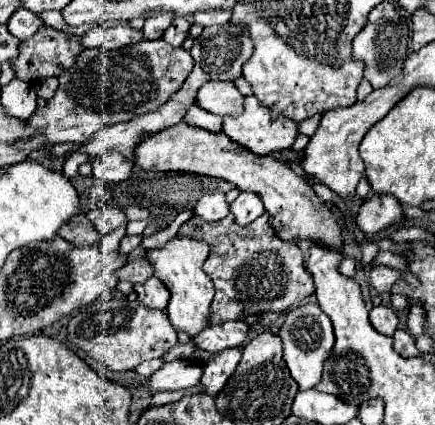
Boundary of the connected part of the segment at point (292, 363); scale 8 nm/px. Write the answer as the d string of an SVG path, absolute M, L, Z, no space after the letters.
M307 302L303 306L293 308L287 314L287 318L279 330L279 336L283 340L283 358L287 362L287 368L293 376L293 380L299 384L299 390L315 388L321 382L325 360L329 358L333 344L335 344L333 324L331 324L329 316L317 304Z

